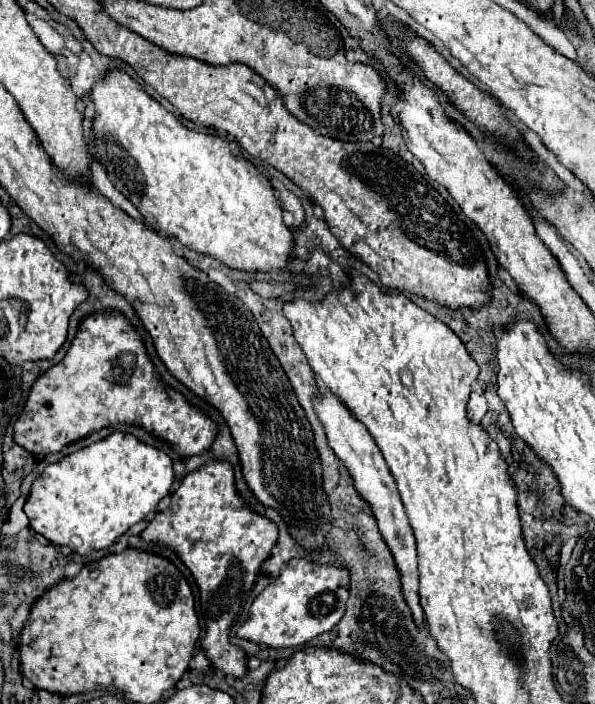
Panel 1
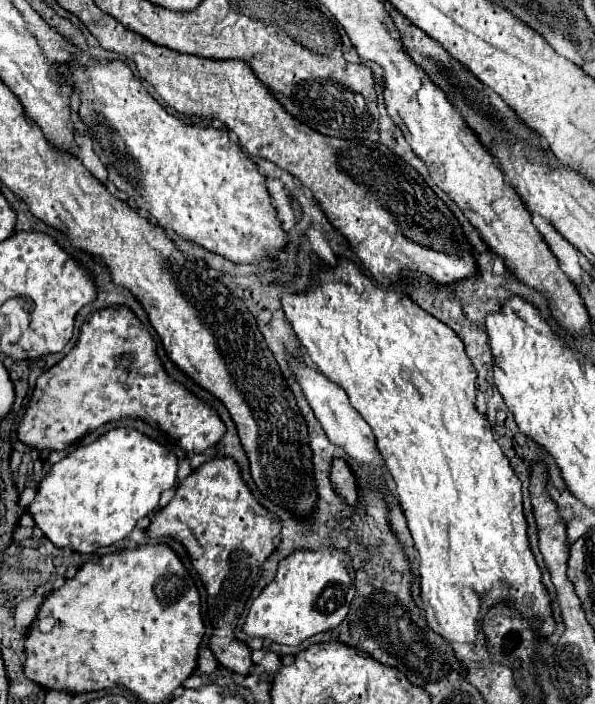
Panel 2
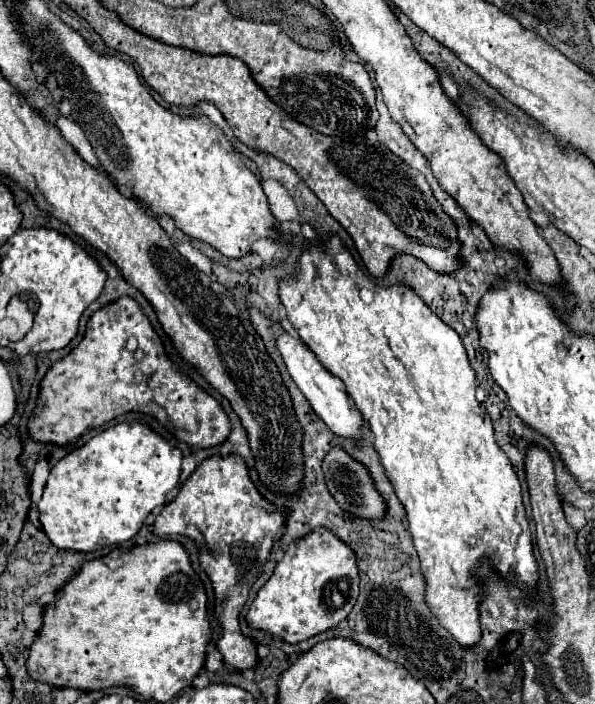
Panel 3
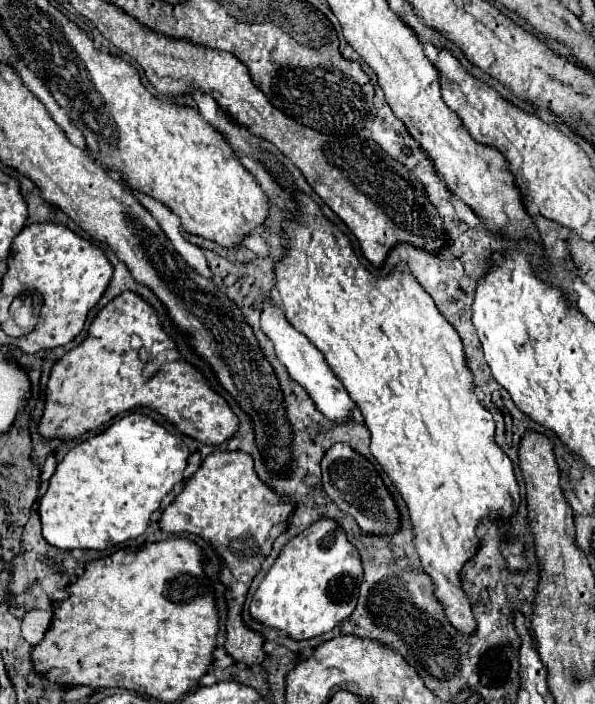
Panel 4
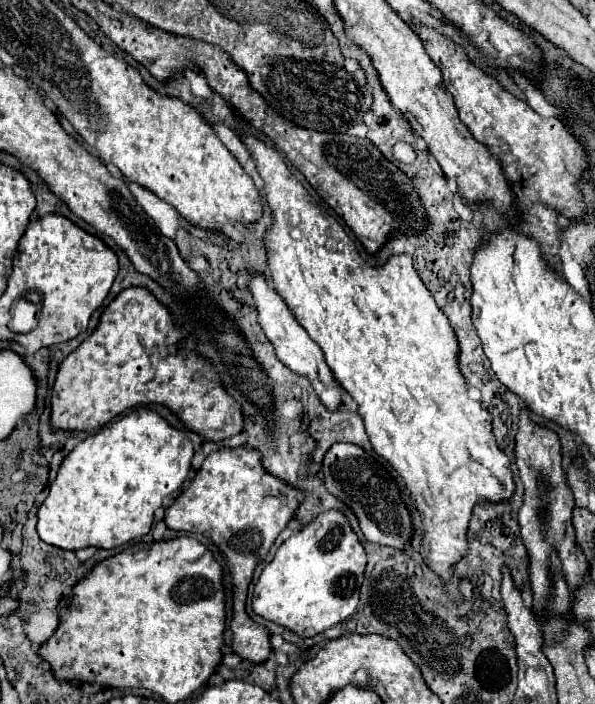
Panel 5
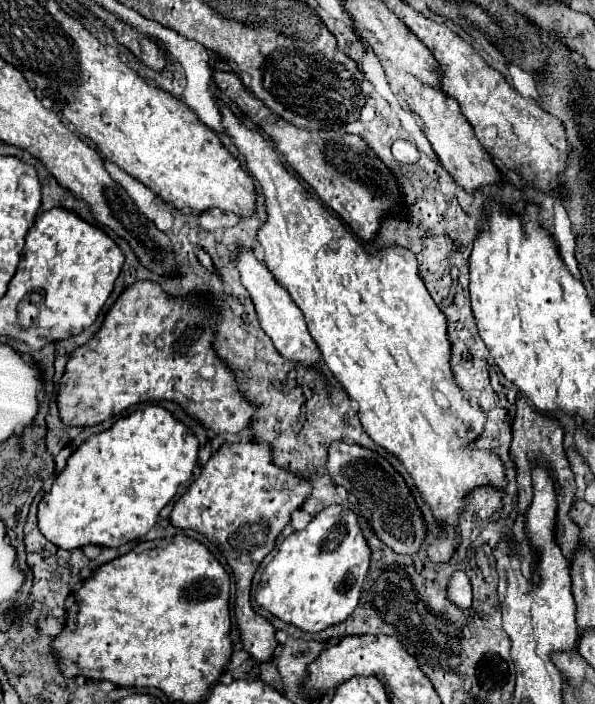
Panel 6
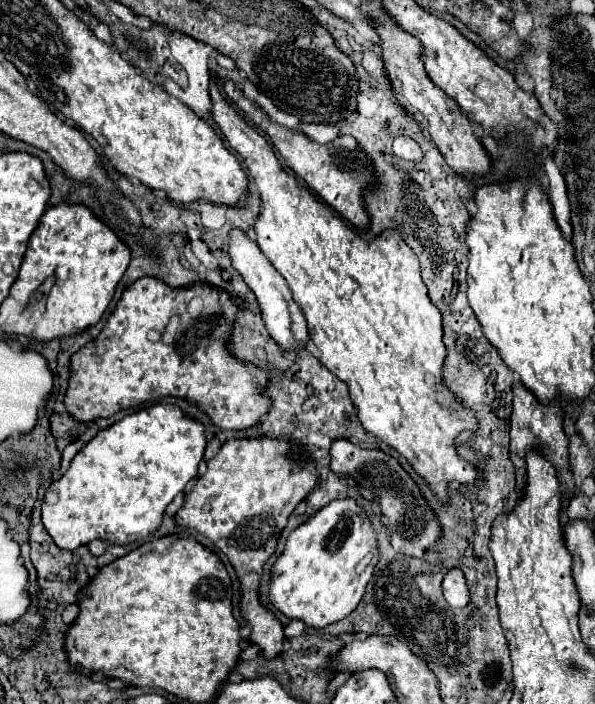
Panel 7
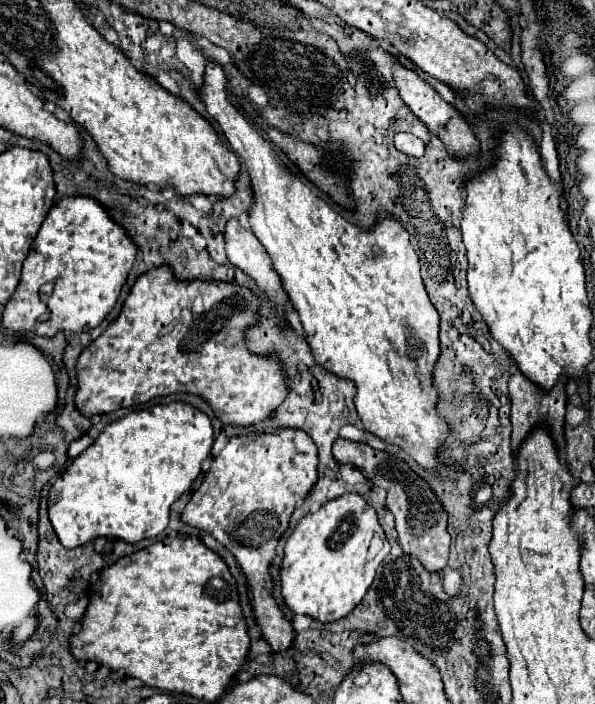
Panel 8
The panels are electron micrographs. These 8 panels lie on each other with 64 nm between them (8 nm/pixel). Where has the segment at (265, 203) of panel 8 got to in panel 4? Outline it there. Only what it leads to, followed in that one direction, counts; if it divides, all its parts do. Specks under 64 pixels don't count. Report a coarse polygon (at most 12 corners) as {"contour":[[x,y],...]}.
{"contour":[[296,190],[262,330],[328,420],[352,400],[452,626],[520,494],[458,332]]}

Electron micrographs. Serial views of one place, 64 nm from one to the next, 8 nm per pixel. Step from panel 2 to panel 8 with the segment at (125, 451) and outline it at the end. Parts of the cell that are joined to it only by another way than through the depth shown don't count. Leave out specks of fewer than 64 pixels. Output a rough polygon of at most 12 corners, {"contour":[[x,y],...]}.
{"contour":[[210,416],[108,424],[50,488],[60,542],[158,536],[210,456]]}

